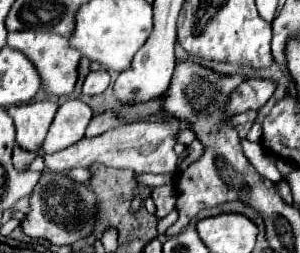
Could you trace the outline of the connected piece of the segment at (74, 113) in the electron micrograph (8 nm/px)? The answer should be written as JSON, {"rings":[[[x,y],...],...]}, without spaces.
{"rings":[[[81,99],[63,101],[49,127],[41,153],[45,155],[45,153],[53,153],[53,151],[63,151],[65,147],[71,147],[73,143],[83,139],[91,117],[93,117],[91,107],[85,101],[81,101]]]}

